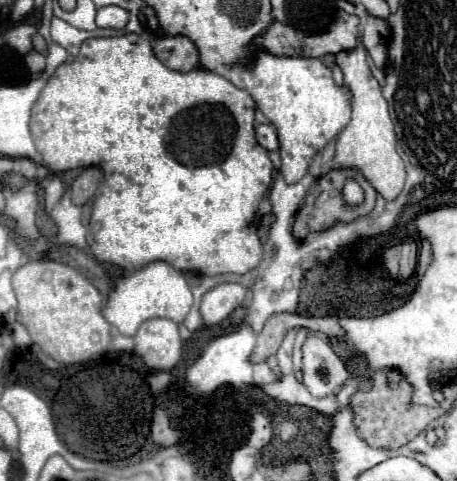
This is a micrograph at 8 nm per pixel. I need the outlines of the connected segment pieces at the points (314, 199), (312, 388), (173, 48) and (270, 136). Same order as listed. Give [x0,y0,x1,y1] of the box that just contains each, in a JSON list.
[[292,169,376,241],[302,337,355,408],[154,37,198,71],[256,125,278,151]]

